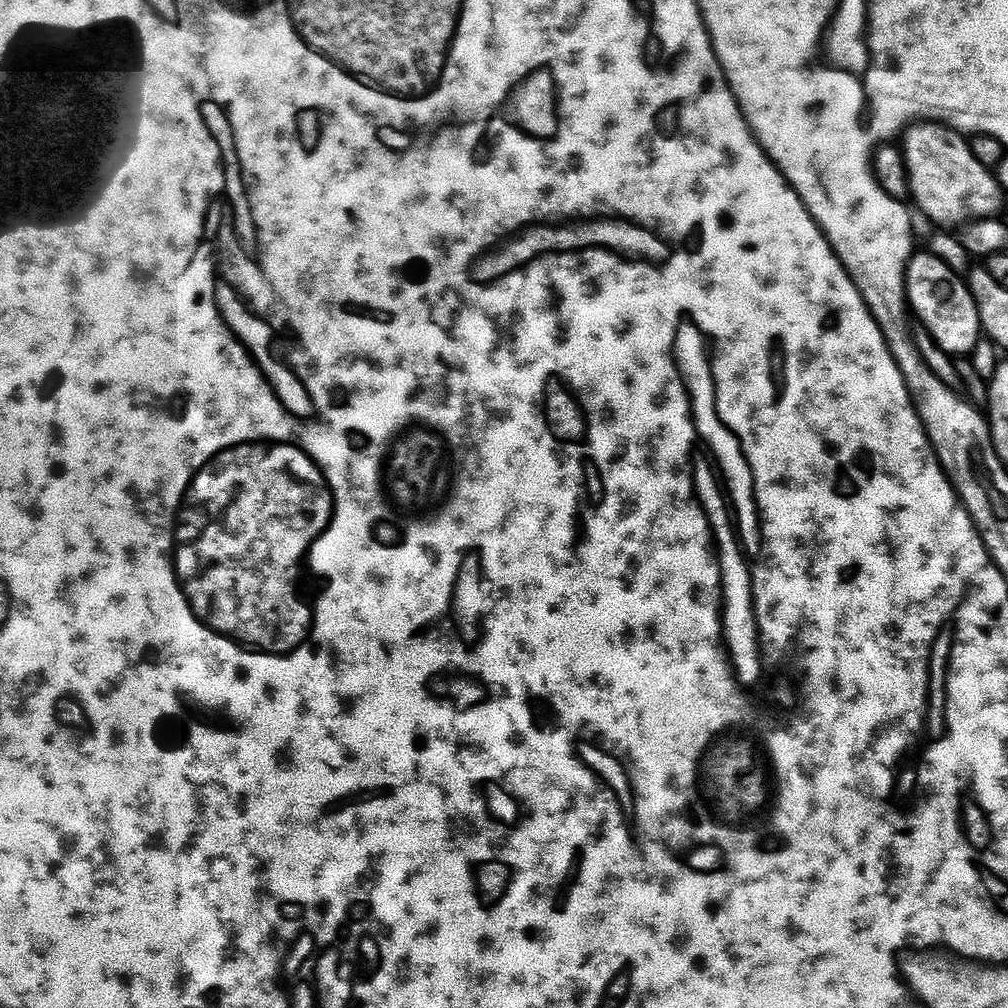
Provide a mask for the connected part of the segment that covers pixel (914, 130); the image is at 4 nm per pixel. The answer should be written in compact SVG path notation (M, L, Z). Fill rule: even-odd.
M916 122L903 133L903 140L911 199L916 199L920 212L933 225L958 226L970 219L992 218L999 213L996 211L1005 196L999 180L974 158L971 143L955 128L944 122Z

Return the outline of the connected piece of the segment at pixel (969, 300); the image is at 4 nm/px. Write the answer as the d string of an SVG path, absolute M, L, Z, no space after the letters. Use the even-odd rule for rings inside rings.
M924 254L913 255L912 260L908 264L908 302L911 311L916 316L922 327L934 338L934 342L938 342L938 346L942 346L942 350L953 358L964 358L976 349L977 344L982 339L982 329L980 326L980 315L978 314L978 306L972 297L972 291L968 288L965 277L947 265L946 261L942 261L939 257Z

